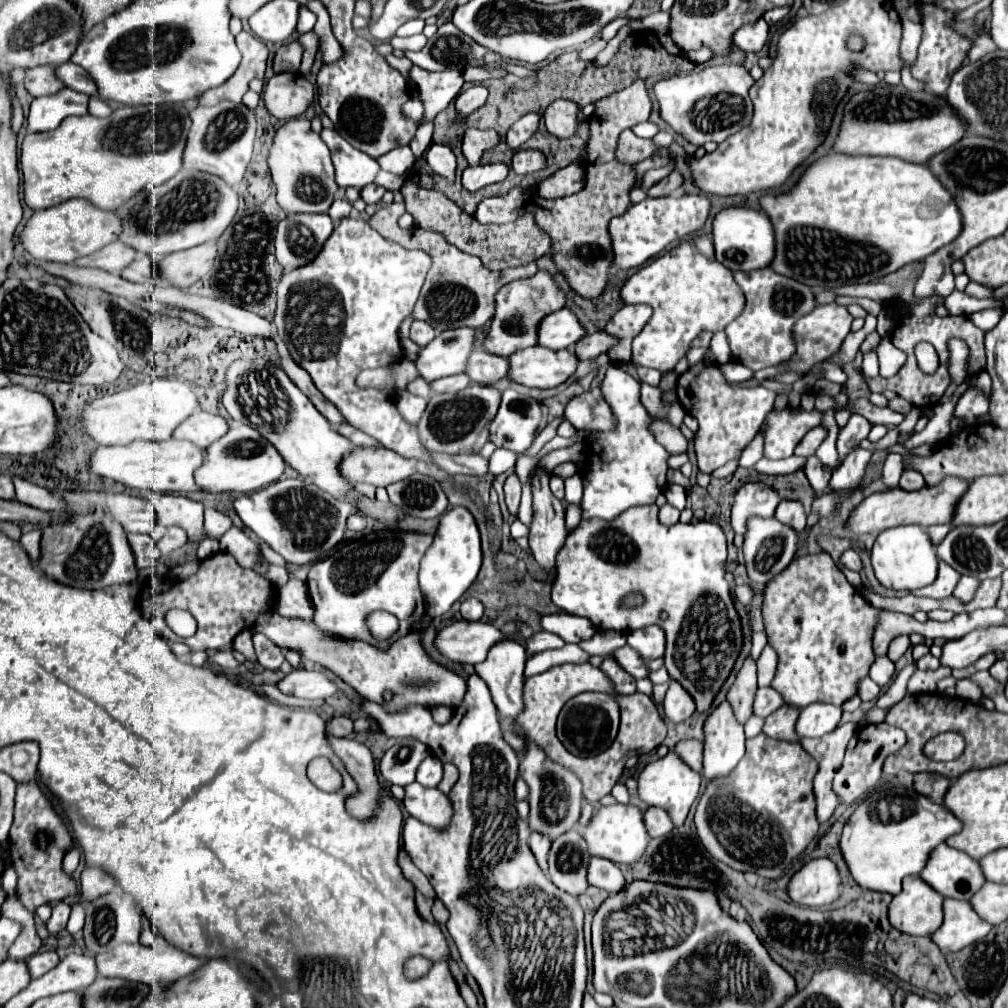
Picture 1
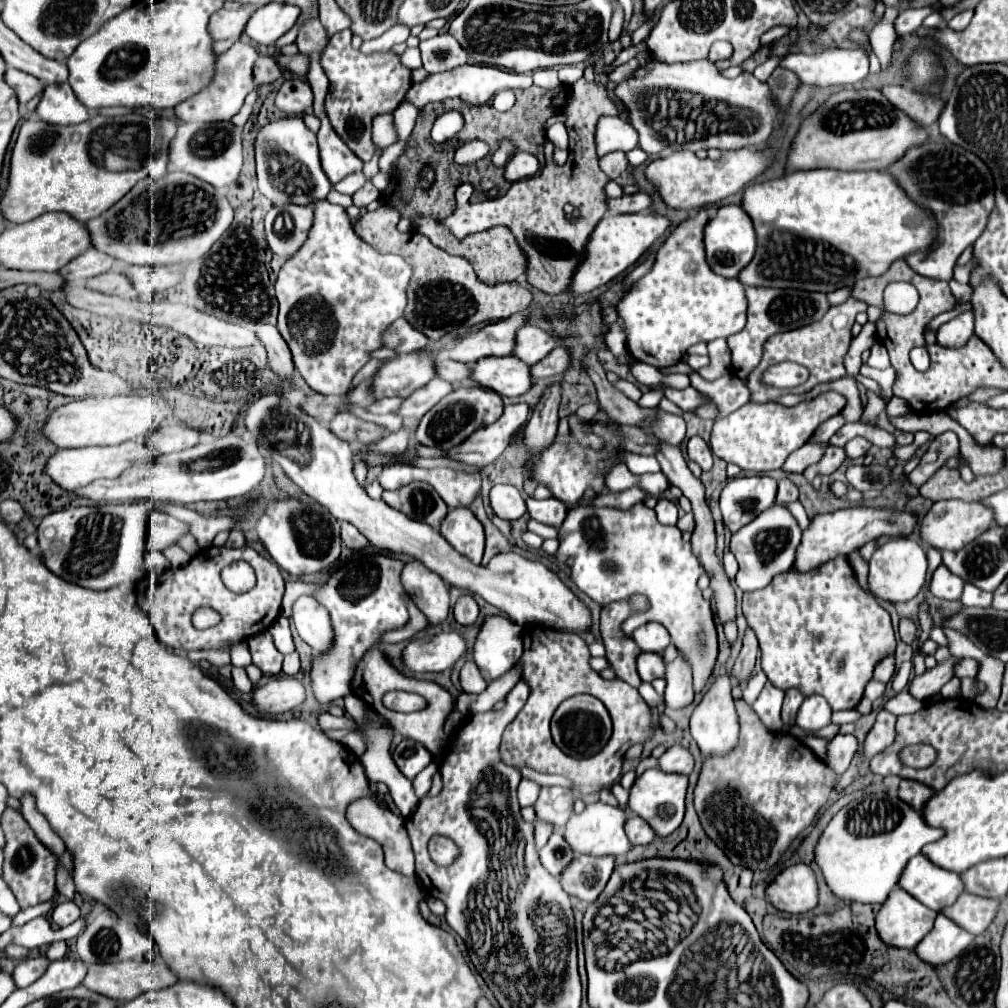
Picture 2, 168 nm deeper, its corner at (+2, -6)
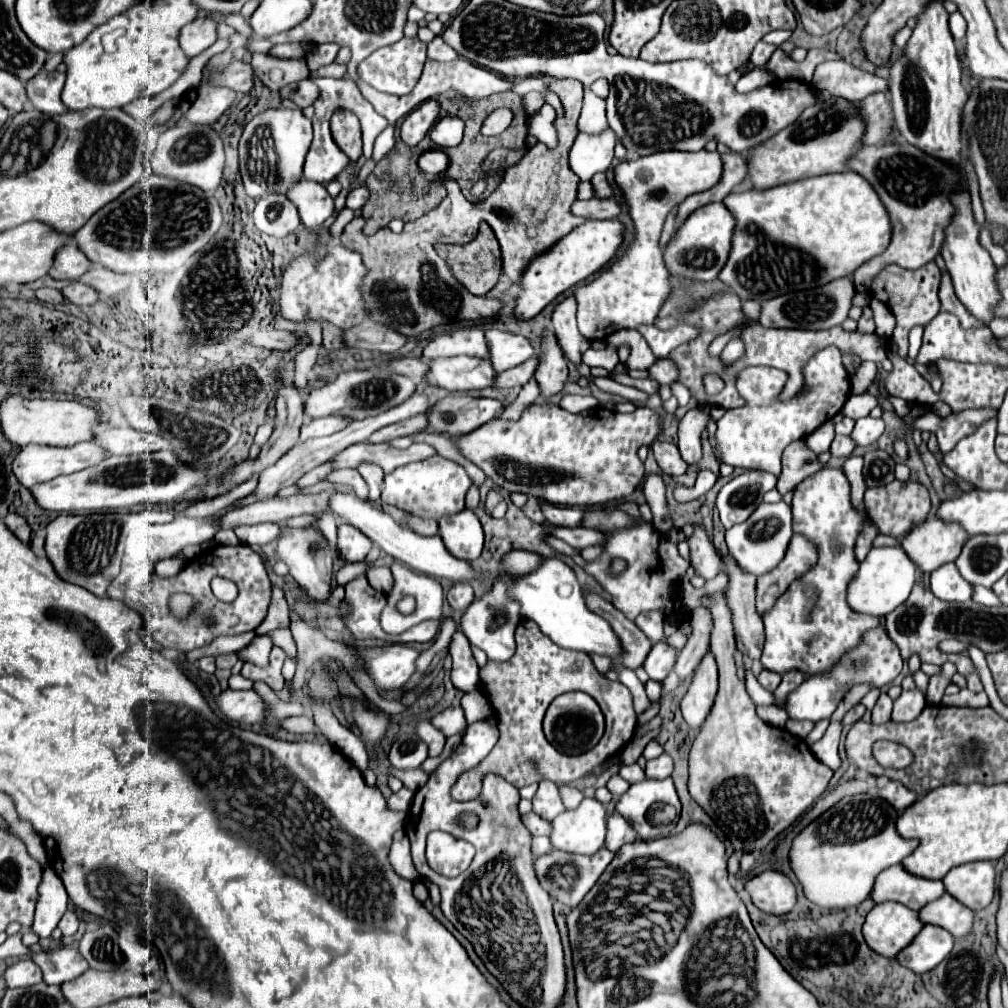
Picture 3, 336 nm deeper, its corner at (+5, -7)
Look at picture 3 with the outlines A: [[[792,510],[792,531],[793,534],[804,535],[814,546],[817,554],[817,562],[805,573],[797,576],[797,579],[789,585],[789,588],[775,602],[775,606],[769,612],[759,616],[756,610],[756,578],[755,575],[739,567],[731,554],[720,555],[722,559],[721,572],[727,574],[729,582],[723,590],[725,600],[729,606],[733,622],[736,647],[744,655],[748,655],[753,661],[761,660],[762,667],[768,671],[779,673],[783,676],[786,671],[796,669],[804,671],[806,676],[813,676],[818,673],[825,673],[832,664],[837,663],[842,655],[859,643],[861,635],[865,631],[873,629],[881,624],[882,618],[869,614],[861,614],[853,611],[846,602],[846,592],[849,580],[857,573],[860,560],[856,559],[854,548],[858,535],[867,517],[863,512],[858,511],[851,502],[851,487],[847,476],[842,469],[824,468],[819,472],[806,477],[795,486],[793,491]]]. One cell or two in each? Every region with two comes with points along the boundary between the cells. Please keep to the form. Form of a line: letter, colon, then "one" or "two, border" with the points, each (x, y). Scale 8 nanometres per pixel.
A: two, border (762, 616), (761, 620), (765, 639), (760, 658)

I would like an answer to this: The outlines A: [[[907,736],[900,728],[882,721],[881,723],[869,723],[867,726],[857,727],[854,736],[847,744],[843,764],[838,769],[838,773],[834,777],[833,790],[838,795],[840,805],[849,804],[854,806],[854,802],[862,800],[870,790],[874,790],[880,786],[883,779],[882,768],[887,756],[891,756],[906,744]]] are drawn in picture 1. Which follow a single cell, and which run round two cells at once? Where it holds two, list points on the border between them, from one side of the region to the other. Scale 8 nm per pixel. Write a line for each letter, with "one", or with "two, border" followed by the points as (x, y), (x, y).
A: one

